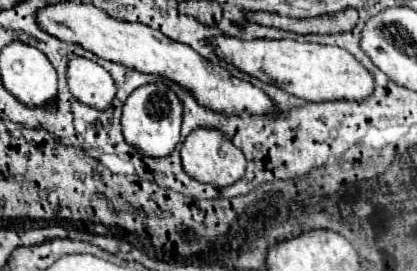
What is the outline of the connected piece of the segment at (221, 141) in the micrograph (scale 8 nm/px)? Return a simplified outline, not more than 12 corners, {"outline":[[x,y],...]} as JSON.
{"outline":[[194,129],[182,143],[182,167],[228,187],[246,159],[222,131]]}

